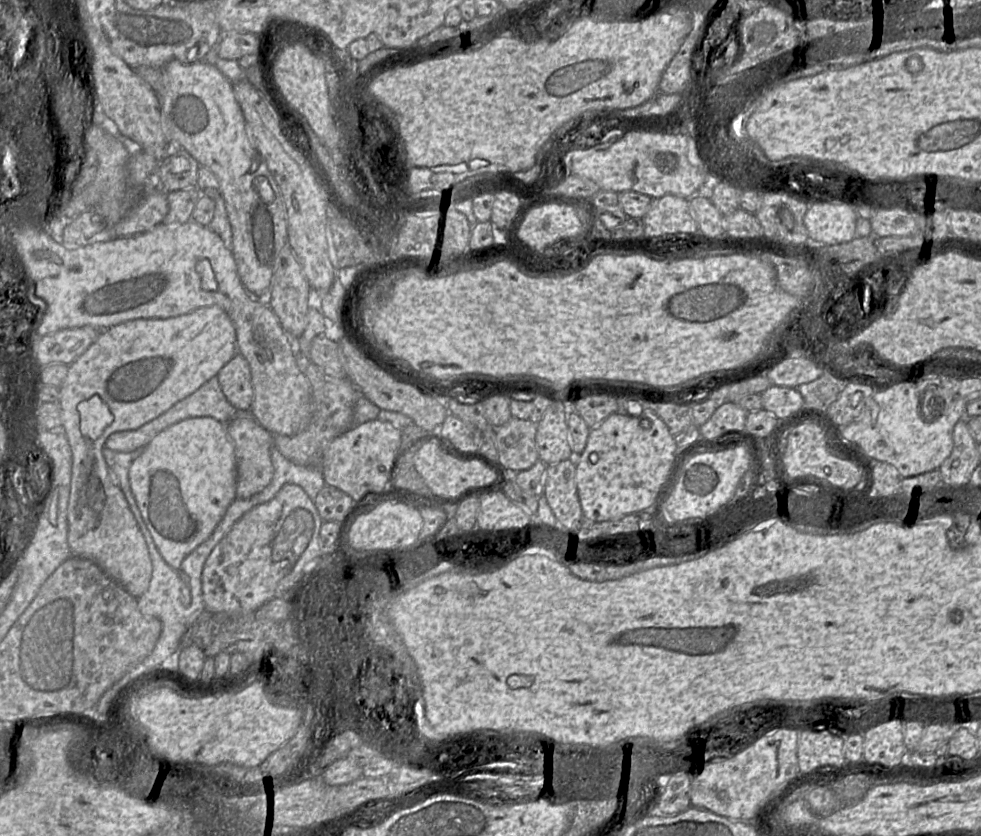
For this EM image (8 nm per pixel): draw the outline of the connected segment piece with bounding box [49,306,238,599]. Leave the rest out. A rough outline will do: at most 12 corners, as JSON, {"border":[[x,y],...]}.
{"border":[[218,306],[100,330],[60,387],[67,540],[137,599],[145,539],[102,449],[236,353]]}

